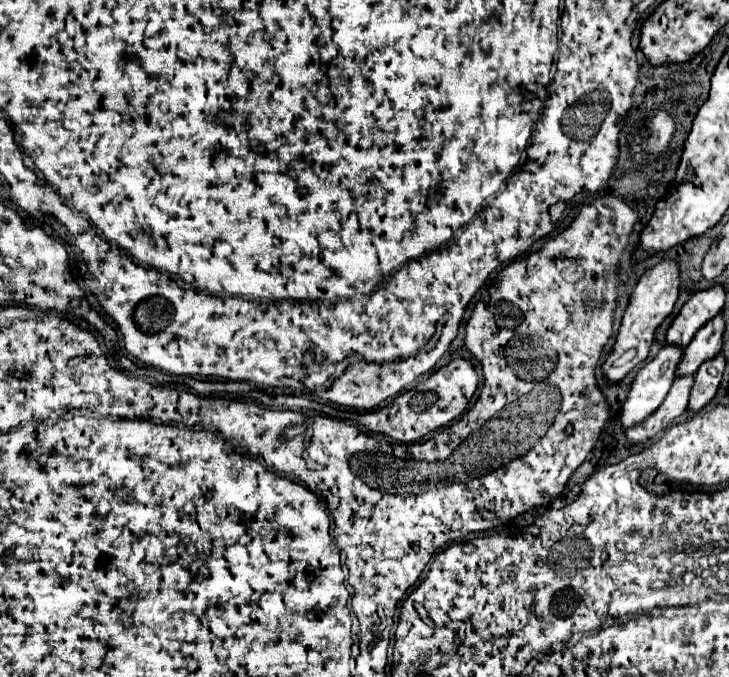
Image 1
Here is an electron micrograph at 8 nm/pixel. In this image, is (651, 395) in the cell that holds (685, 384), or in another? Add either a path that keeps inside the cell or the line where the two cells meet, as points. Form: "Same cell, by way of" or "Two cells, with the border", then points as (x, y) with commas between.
Two cells, with the border (625, 432), (628, 428), (632, 428), (632, 426), (640, 425), (650, 414), (653, 414), (658, 409), (658, 406), (662, 404), (676, 380)

